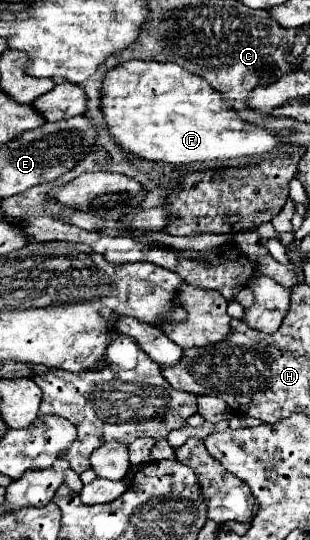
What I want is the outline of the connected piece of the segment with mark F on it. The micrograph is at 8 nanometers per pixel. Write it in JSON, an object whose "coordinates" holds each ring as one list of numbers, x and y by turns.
{"coordinates":[[126,61,126,63,120,63,116,65,114,69,110,69,104,79,102,79,102,89,100,89,100,109,104,113,104,121,106,121,106,127,108,127,108,133,110,137,114,139,114,143,130,153,130,155,136,155,144,161,166,161,166,163,174,163,174,165,184,165,184,163,194,163,194,161,212,161,212,159,232,159,232,157,250,157,250,155,262,155,274,147,278,147,282,141,282,137,286,133,272,133,272,131,266,131,266,129,260,129,260,127,254,127,246,121,242,121,234,111,228,109,228,103,222,99,222,95,218,91,212,91,212,87,198,75,192,75,188,71,184,71,182,67,178,67,176,63,158,63,158,61]]}

